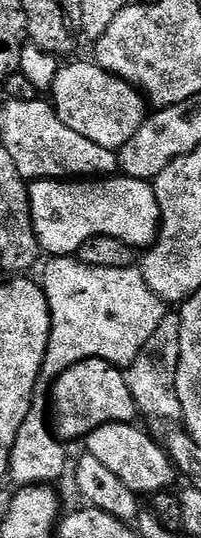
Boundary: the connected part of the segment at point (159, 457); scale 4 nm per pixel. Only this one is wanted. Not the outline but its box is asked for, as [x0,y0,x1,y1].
[85,424,177,494]

